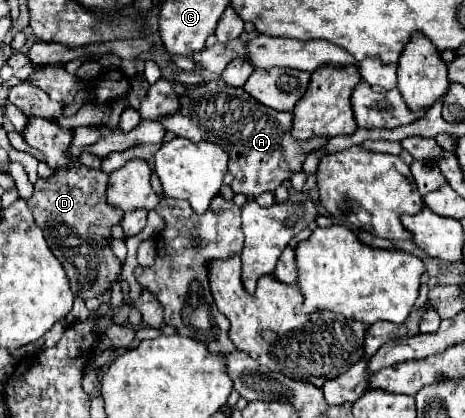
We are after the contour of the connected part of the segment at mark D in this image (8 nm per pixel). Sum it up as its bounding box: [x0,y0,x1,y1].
[26,166,124,300]

